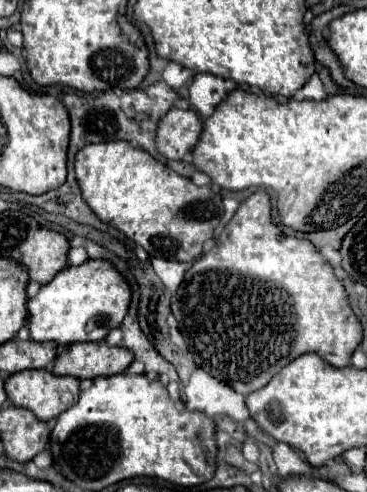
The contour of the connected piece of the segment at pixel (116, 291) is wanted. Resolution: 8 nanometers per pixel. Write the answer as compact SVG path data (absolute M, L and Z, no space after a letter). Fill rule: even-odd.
M87 260L81 266L63 268L51 282L43 284L39 294L27 302L27 328L33 342L57 342L61 346L75 342L101 342L109 330L117 328L131 300L125 278L105 260Z

